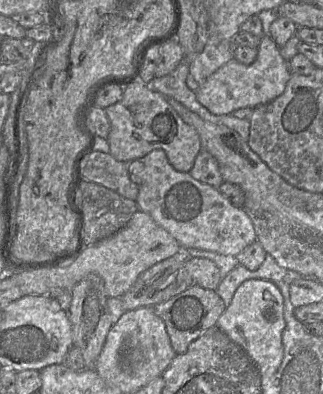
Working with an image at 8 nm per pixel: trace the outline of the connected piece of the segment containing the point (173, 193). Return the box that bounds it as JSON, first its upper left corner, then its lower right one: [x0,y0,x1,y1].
[127,149,256,256]

